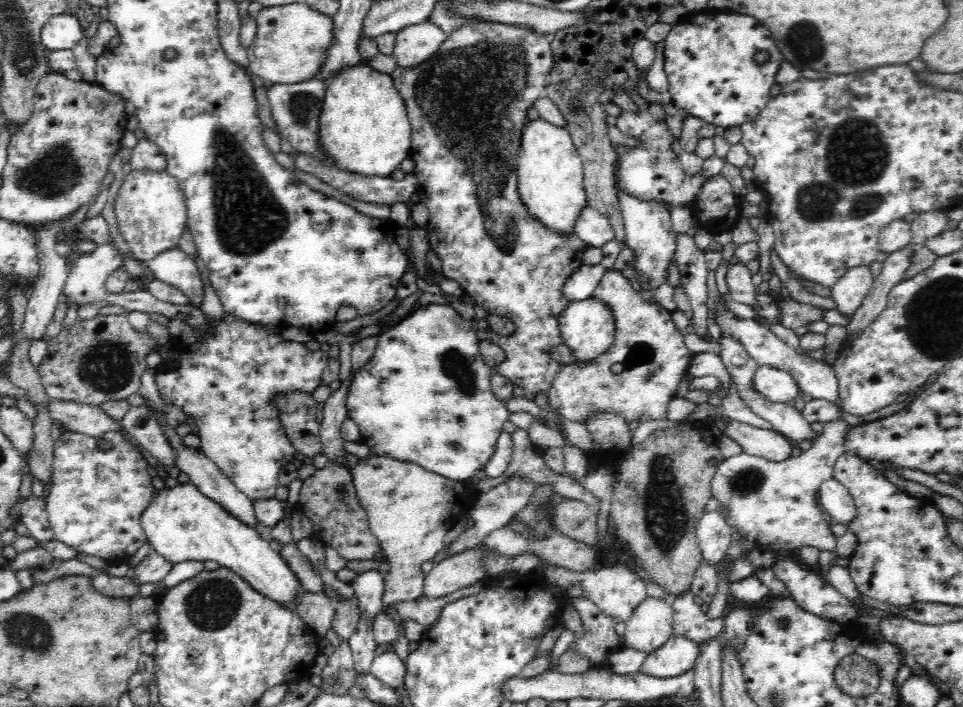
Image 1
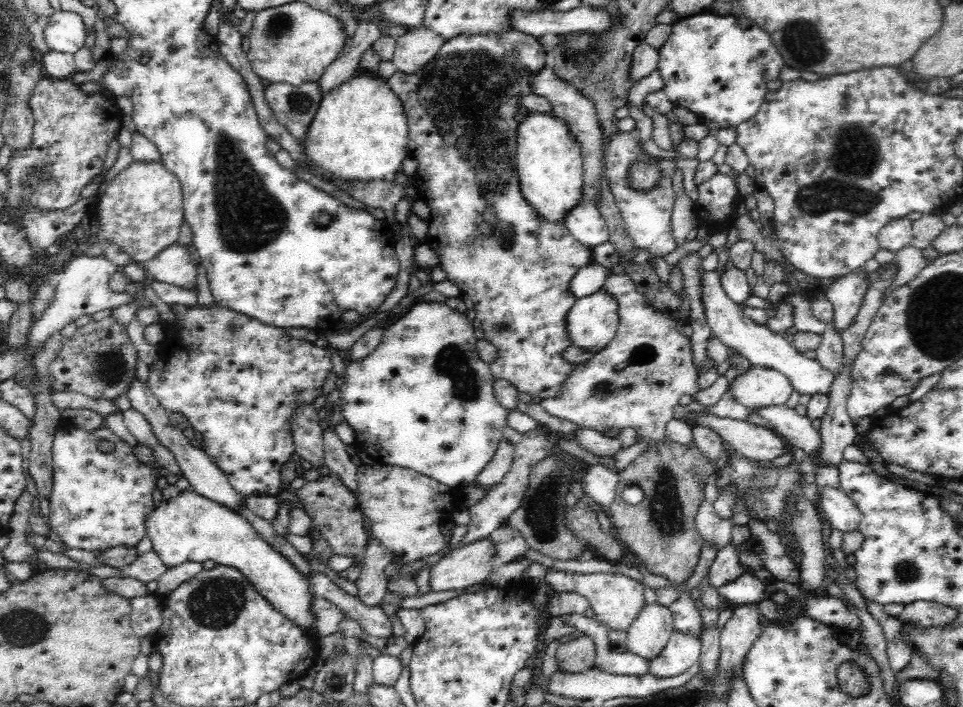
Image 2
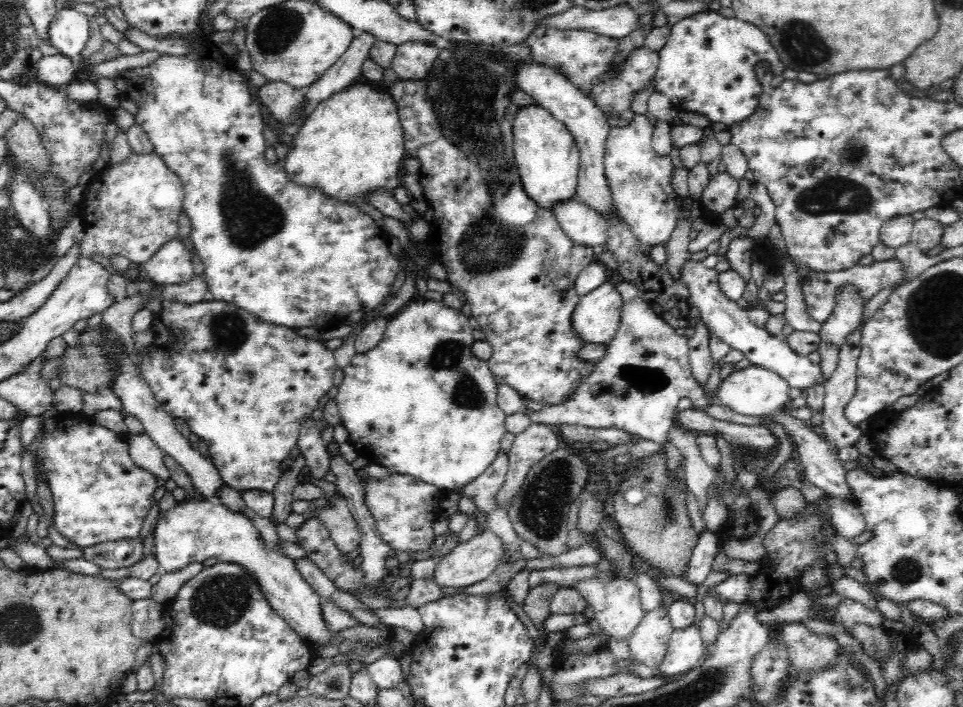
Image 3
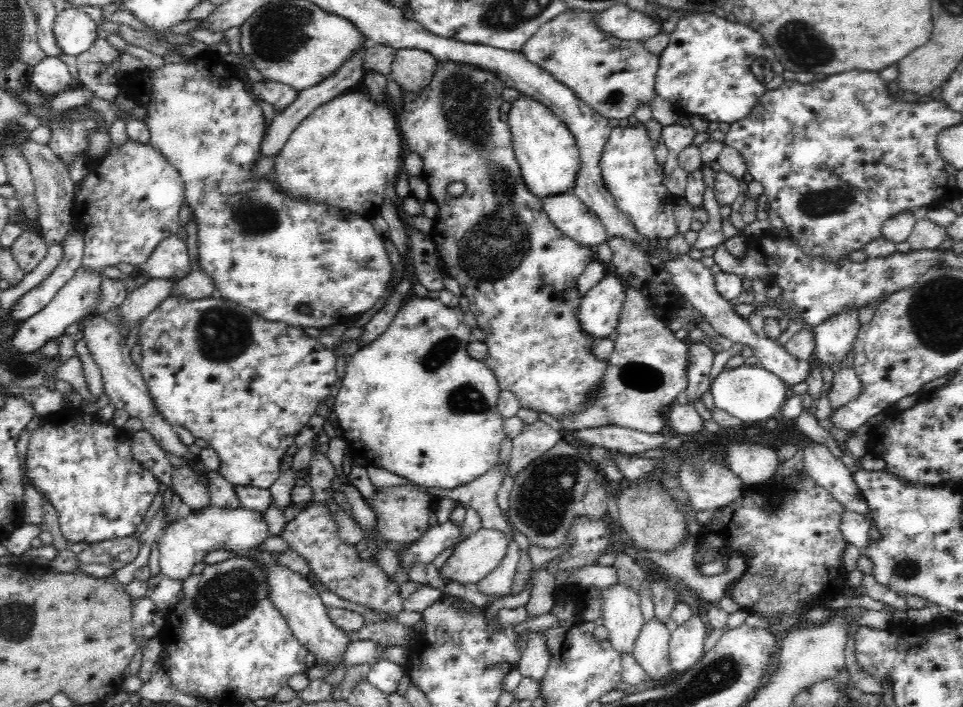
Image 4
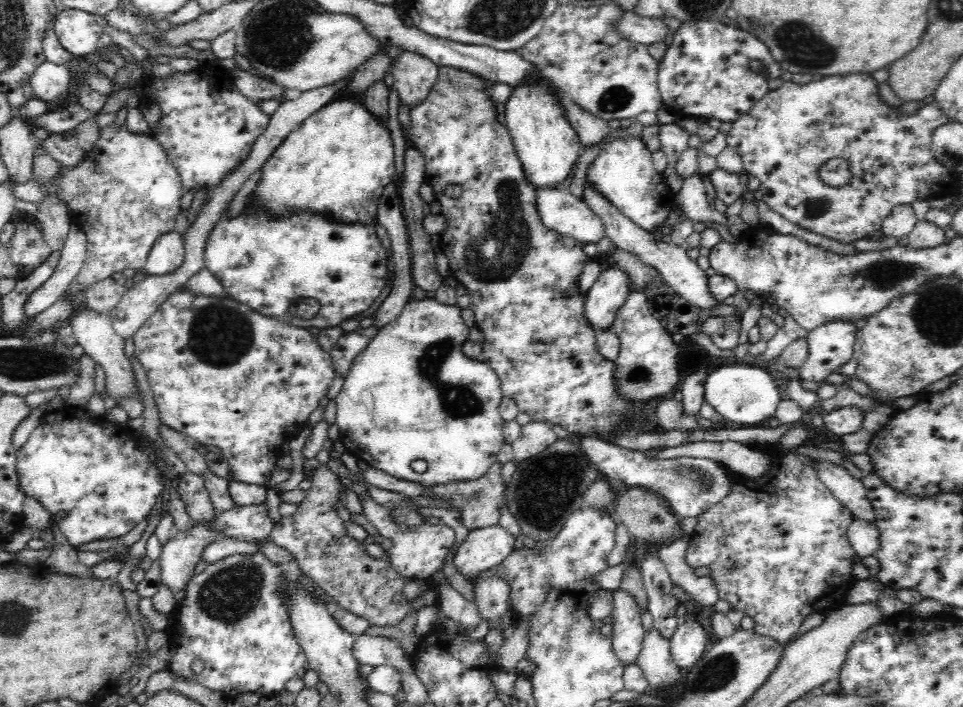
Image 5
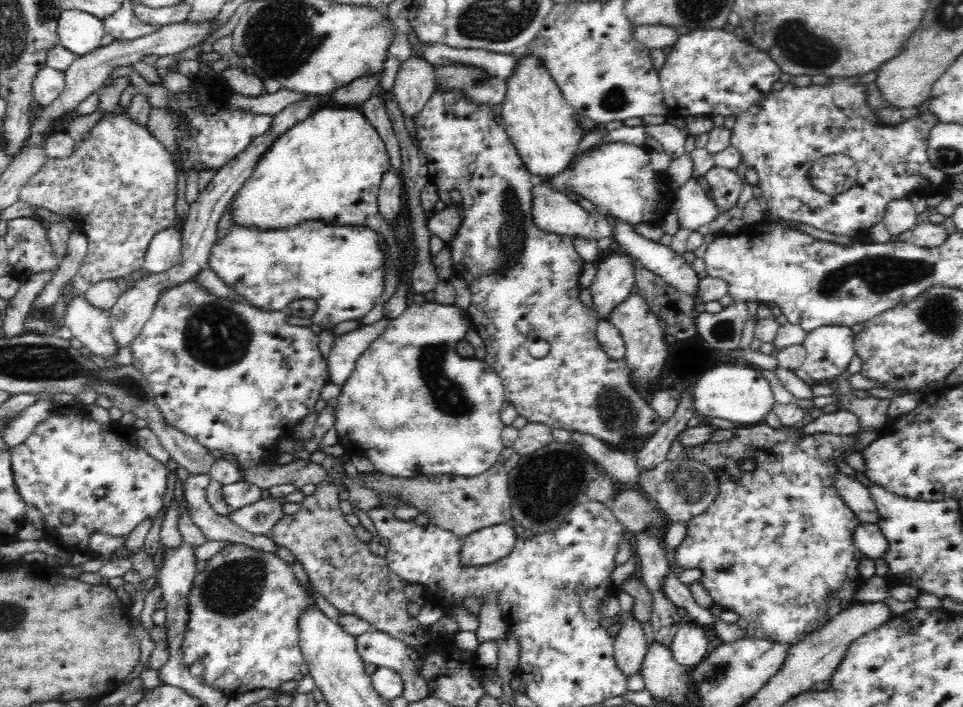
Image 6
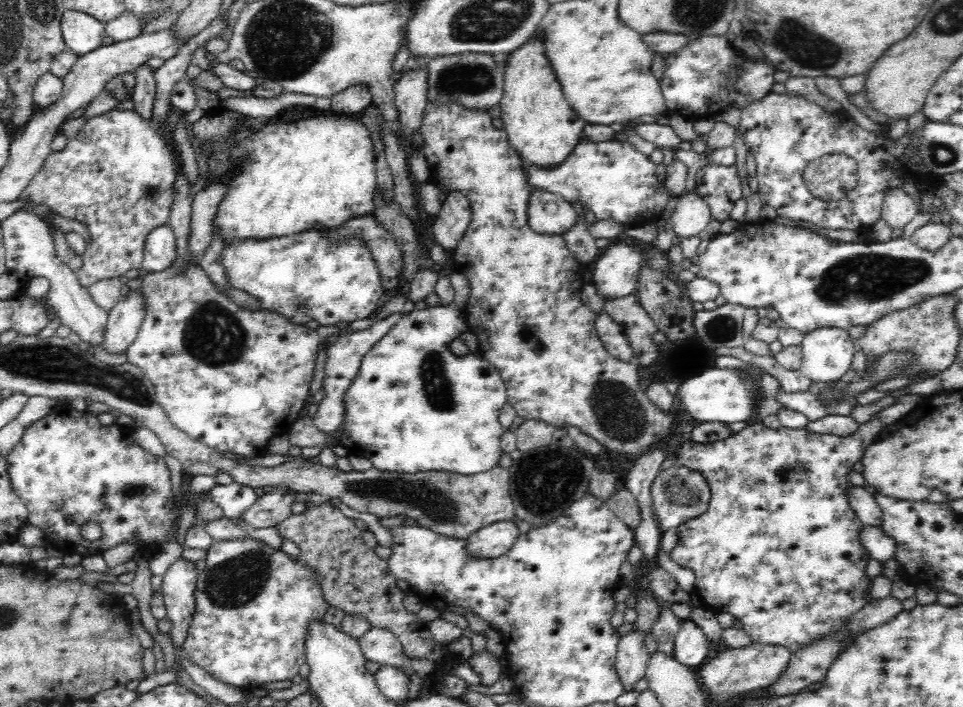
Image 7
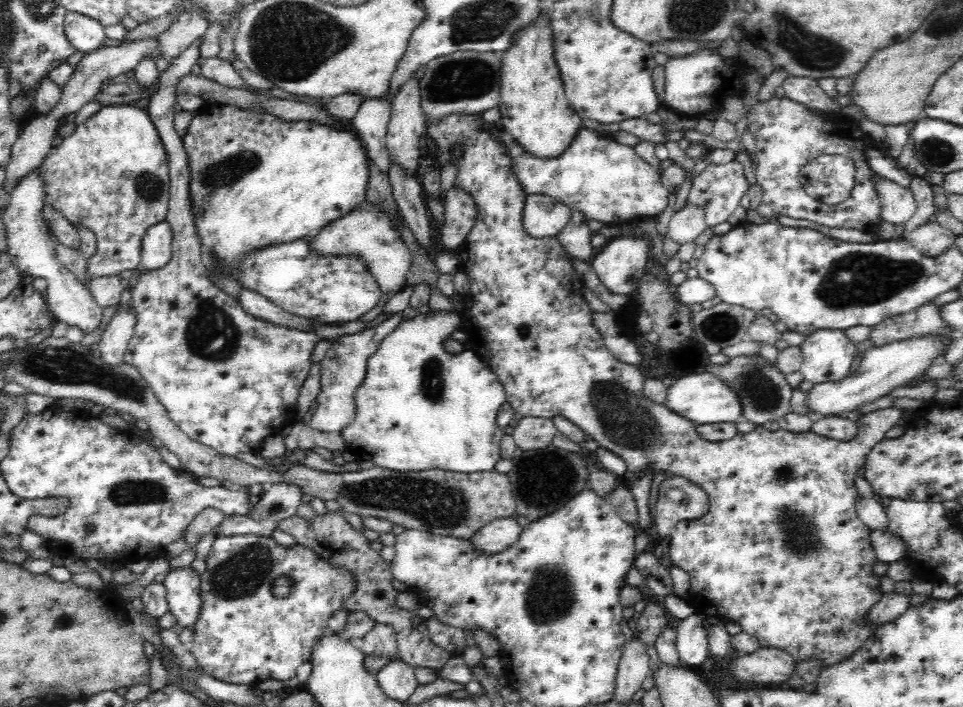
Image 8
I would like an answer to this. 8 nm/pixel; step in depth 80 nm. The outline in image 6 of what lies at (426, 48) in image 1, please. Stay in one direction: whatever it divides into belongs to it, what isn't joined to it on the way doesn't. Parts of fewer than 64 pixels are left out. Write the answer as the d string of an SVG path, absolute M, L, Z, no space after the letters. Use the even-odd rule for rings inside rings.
M417 53L402 64L398 76L396 76L395 84L393 85L393 96L398 103L399 110L403 113L403 117L416 122L418 114L421 114L424 105L435 93L435 77L434 68L425 60L418 56Z

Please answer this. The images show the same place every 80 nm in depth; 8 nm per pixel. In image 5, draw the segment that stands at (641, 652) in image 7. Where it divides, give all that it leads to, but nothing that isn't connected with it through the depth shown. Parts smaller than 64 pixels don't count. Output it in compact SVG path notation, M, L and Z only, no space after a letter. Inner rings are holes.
M622 588L613 594L614 610L609 620L613 624L613 630L610 637L614 654L626 668L638 664L646 632L642 627L641 611L634 598Z

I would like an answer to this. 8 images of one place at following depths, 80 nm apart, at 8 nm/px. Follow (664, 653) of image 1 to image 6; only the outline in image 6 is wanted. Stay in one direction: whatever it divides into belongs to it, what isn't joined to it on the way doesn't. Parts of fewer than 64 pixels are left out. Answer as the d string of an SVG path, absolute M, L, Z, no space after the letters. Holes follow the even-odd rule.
M685 619L675 634L670 649L676 663L686 668L695 668L708 654L706 630L694 621Z

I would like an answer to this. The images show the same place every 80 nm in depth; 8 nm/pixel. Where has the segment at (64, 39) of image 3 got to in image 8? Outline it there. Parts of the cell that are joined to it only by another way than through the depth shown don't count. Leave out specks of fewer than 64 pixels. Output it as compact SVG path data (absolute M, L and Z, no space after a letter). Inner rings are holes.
M66 11L65 33L76 51L90 53L103 47L105 28L99 20Z

